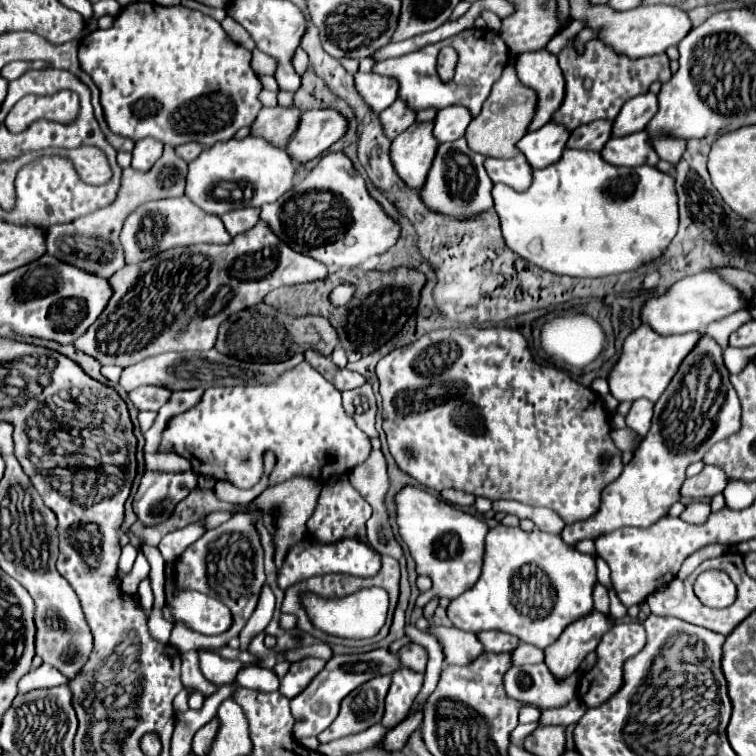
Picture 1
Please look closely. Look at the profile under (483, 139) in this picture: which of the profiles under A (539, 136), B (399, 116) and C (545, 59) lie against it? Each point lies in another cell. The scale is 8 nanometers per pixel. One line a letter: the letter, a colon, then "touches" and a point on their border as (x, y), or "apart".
A: touches (518, 141)
B: apart
C: touches (527, 87)

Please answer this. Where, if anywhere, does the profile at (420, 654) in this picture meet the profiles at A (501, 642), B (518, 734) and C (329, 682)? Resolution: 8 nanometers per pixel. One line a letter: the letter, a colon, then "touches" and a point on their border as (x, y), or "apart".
A: apart
B: apart
C: touches (399, 660)

